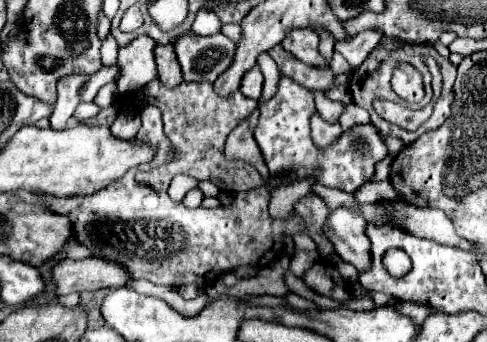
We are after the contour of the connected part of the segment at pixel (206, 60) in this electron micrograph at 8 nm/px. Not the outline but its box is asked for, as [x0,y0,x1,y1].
[174,32,234,82]

